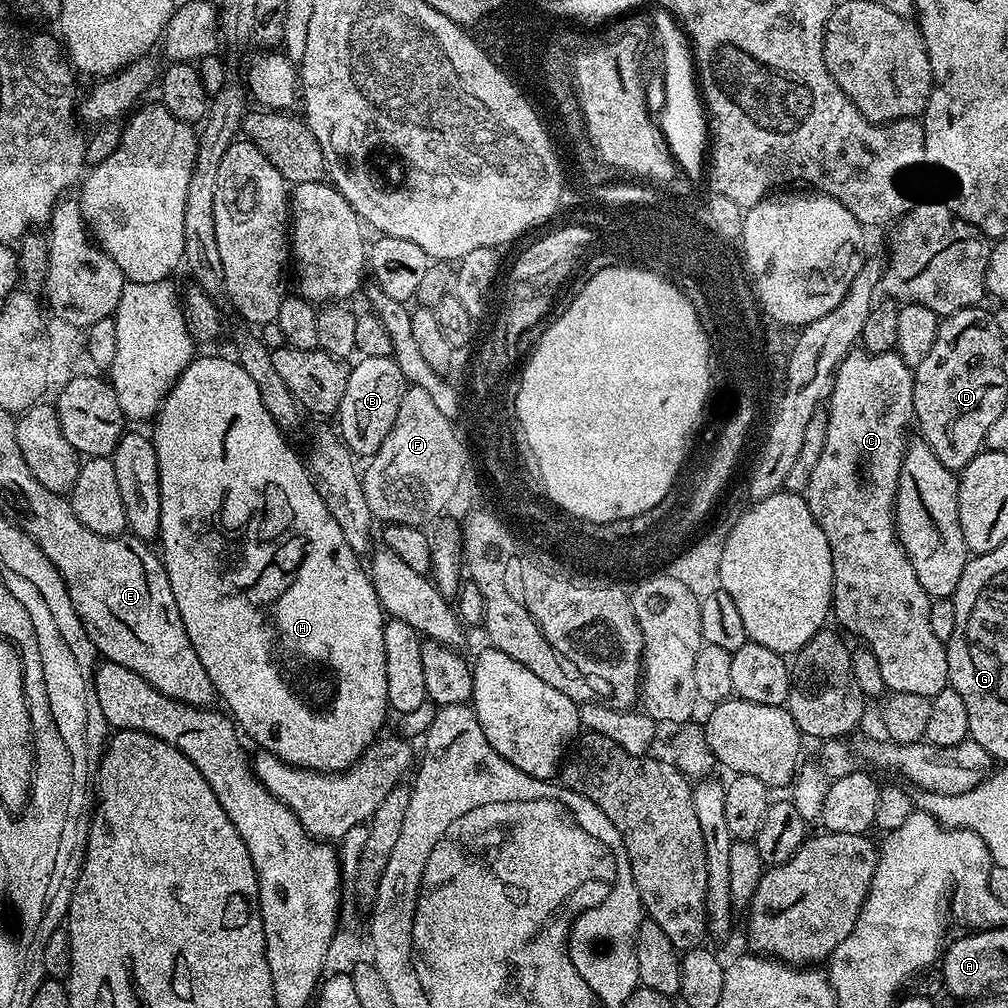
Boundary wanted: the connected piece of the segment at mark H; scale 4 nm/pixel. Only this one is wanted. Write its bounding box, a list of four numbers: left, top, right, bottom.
[150,355,390,772]

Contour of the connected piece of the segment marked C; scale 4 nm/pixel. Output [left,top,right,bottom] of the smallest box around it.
[806,350,949,698]

